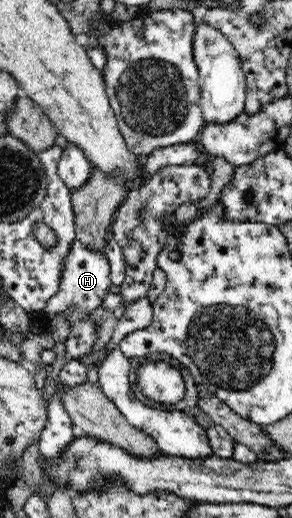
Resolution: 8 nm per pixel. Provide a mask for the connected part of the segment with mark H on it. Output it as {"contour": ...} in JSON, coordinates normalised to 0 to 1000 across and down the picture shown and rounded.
{"contour":[[[257,461],[219,496],[202,562],[168,575],[158,593],[137,600],[144,614],[171,622],[182,612],[219,604],[243,629],[277,616],[305,616],[312,600],[353,589],[353,577],[377,566],[380,548],[373,502],[360,488],[346,483],[312,483]]]}

